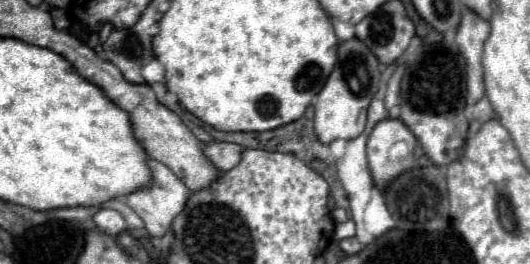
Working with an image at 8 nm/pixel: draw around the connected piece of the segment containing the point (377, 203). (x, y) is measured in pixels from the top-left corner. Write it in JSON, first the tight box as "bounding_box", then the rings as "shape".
{"bounding_box":[355,192,396,245],"shape":[[[373,192],[363,211],[363,227],[357,229],[355,238],[363,245],[372,244],[377,238],[396,227],[393,216],[387,210],[383,192]]]}

